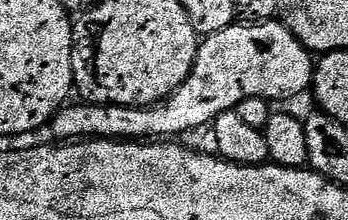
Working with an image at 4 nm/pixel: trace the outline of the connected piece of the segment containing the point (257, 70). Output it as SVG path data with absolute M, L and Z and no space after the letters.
M281 22L246 23L246 28L234 26L222 32L206 35L197 49L197 61L193 72L180 88L167 100L148 108L132 108L122 104L95 104L92 102L66 106L54 115L51 121L54 141L80 142L83 140L132 140L149 142L154 138L181 138L192 128L212 125L224 112L232 112L246 102L270 102L269 100L289 100L300 92L308 93L313 86L315 60L309 49L304 48L295 38L290 28Z

